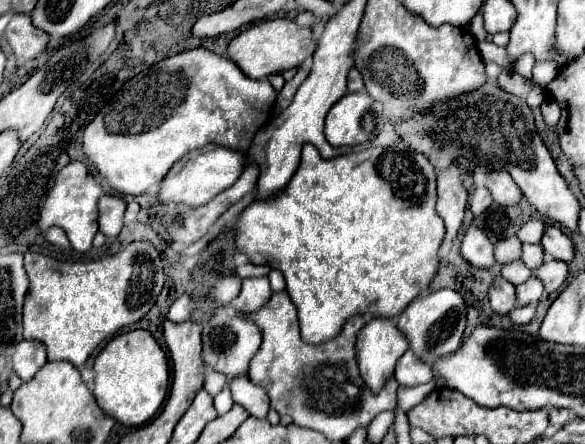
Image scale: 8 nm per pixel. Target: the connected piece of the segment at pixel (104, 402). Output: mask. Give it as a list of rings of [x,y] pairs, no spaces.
[[[146,329],[116,335],[94,361],[94,397],[98,405],[122,425],[140,427],[148,423],[168,393],[168,361],[156,339]]]

